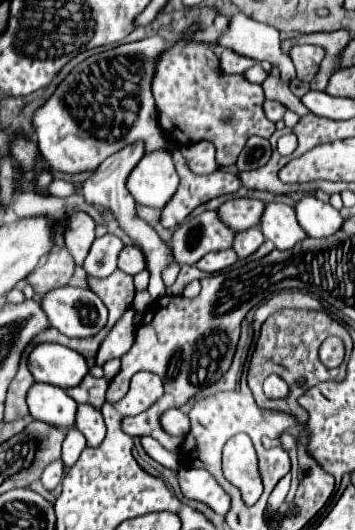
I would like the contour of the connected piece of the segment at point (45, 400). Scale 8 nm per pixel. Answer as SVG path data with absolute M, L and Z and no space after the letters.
M35 383L27 393L31 417L57 429L71 429L75 423L77 403L63 389Z

